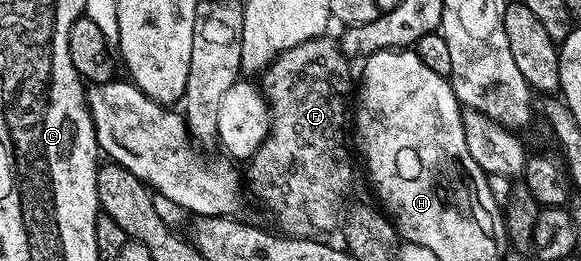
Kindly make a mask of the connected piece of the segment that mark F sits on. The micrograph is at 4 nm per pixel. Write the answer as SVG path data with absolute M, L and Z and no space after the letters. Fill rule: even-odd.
M327 35L313 37L307 42L278 54L271 64L262 70L261 92L267 99L271 111L271 130L259 144L259 150L246 162L245 181L263 200L265 208L275 220L274 228L289 237L319 239L323 233L340 228L345 213L343 200L351 193L355 181L355 169L351 166L351 153L347 150L349 141L349 109L347 96L351 93L351 65L348 54L338 40L330 41Z

